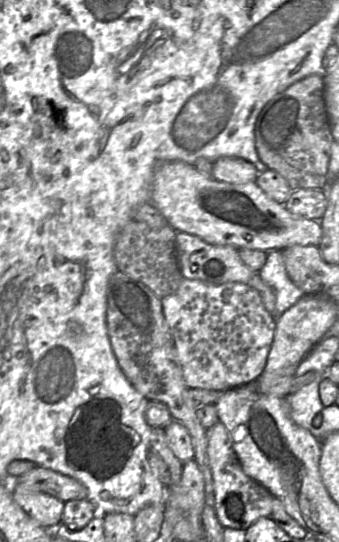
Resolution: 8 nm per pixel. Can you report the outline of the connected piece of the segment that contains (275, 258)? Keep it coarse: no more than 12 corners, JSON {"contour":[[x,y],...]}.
{"contour":[[281,250],[259,274],[275,292],[277,314],[305,295],[290,279]]}

